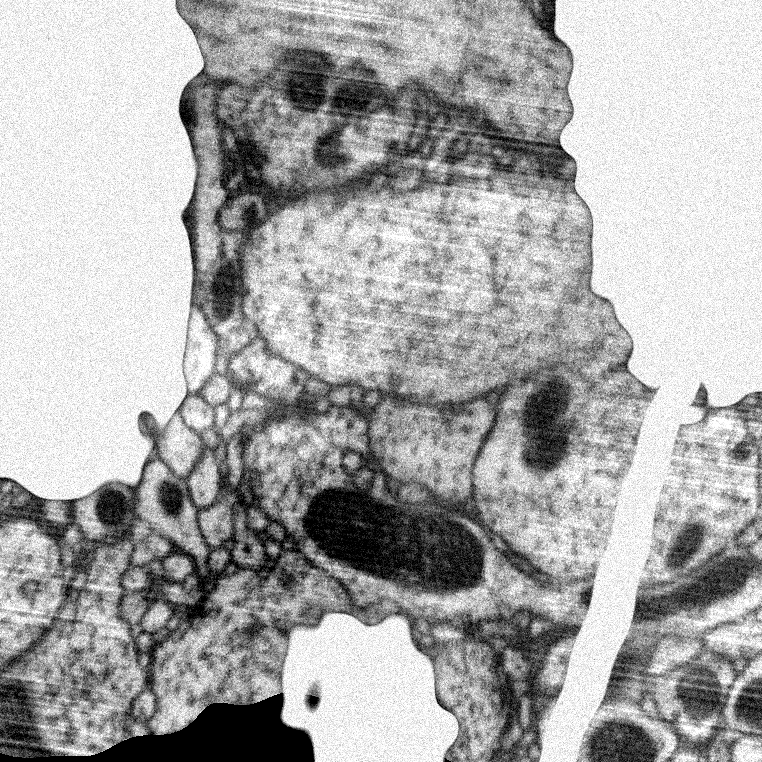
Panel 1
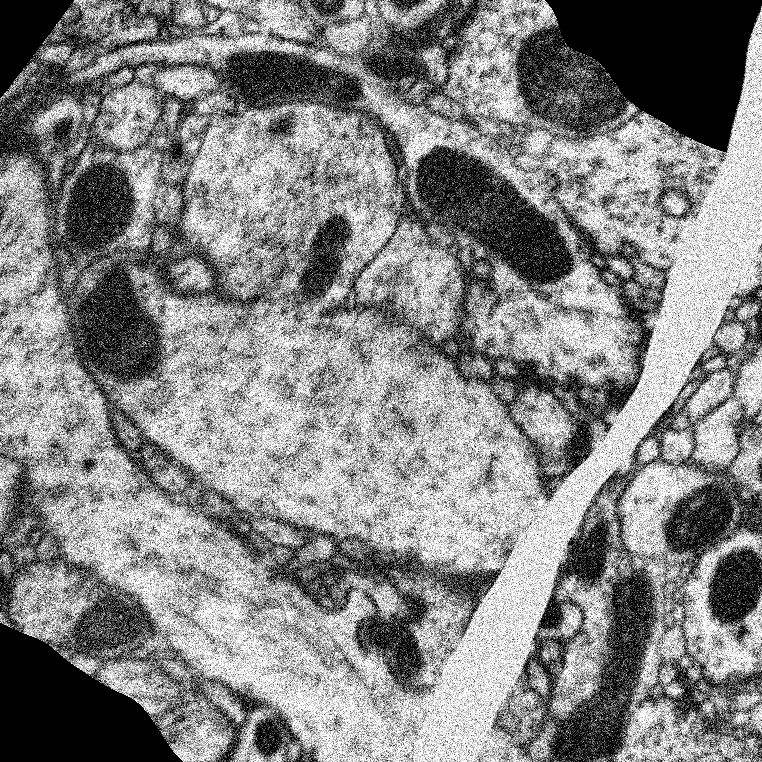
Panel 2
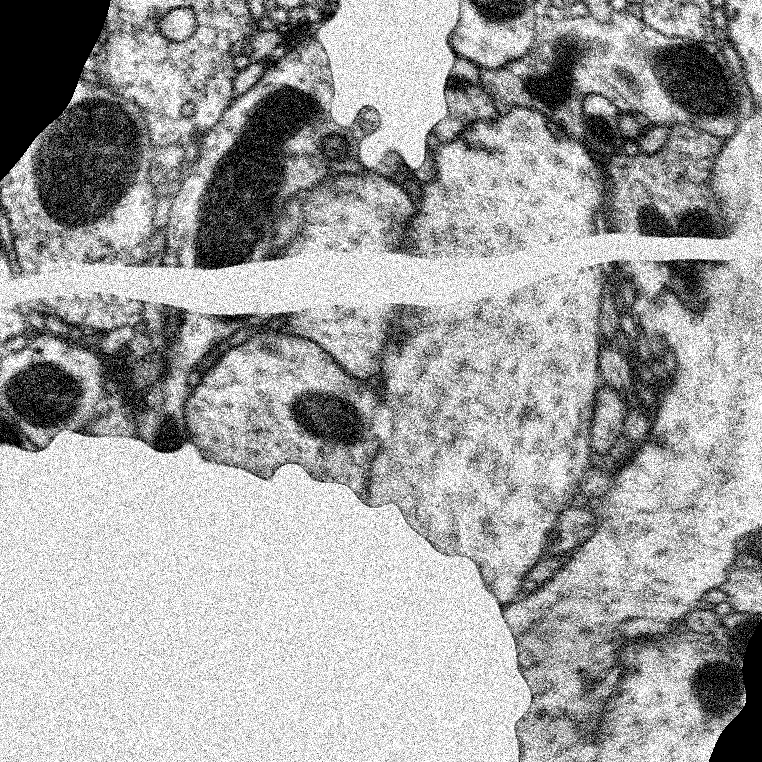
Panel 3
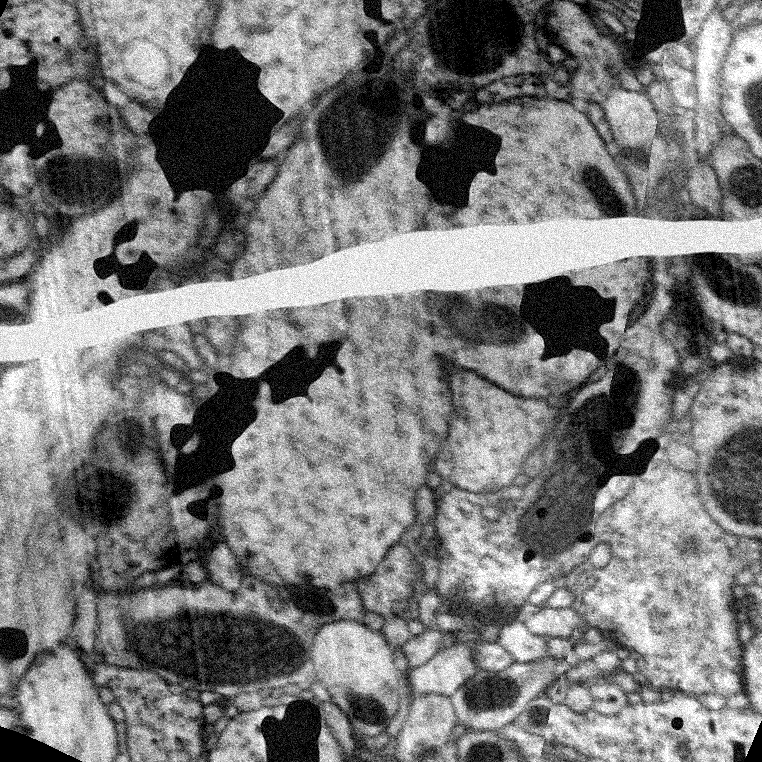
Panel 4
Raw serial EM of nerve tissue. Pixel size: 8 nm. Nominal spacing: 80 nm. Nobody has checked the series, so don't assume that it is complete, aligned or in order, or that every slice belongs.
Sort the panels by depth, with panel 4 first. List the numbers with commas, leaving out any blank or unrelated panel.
4, 1, 2, 3

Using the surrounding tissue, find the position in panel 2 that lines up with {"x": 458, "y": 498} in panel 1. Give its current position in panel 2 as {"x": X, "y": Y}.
{"x": 411, "y": 218}

